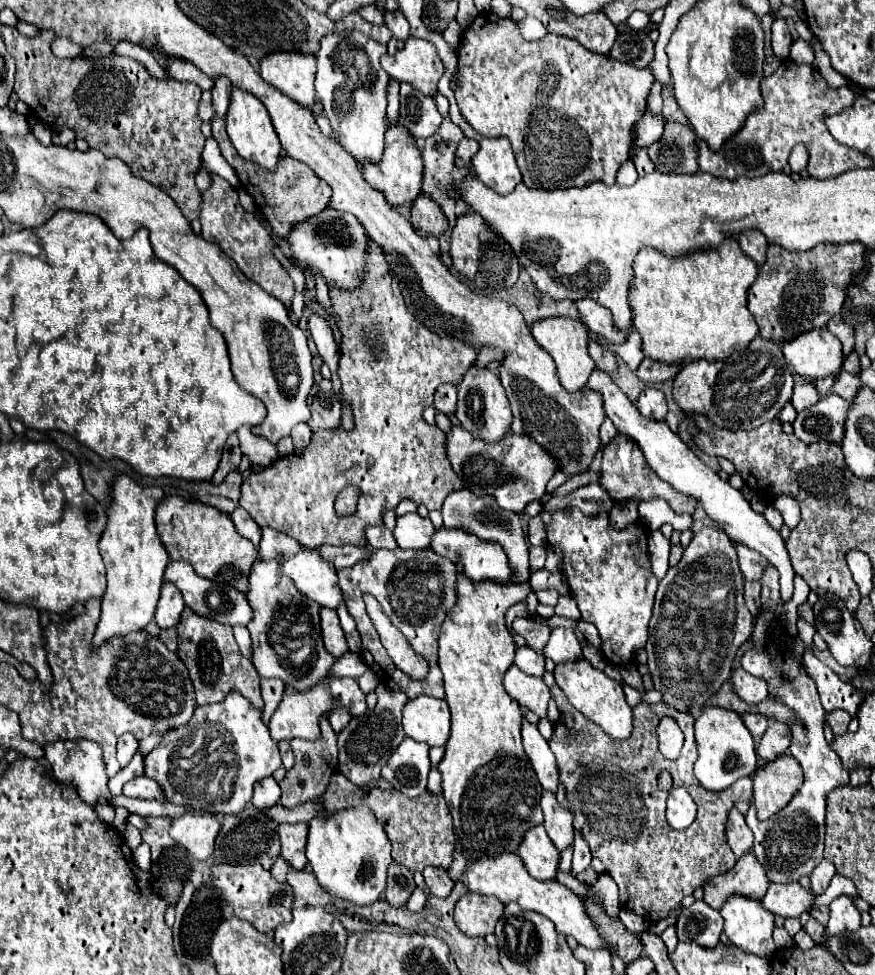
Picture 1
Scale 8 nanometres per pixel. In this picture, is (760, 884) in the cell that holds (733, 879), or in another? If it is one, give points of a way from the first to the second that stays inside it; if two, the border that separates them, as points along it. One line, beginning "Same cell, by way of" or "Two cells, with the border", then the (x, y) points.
Same cell, by way of (745, 888)

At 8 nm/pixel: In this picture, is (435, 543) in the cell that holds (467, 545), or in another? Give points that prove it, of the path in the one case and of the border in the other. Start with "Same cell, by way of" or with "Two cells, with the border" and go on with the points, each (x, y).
Same cell, by way of (437, 541)

